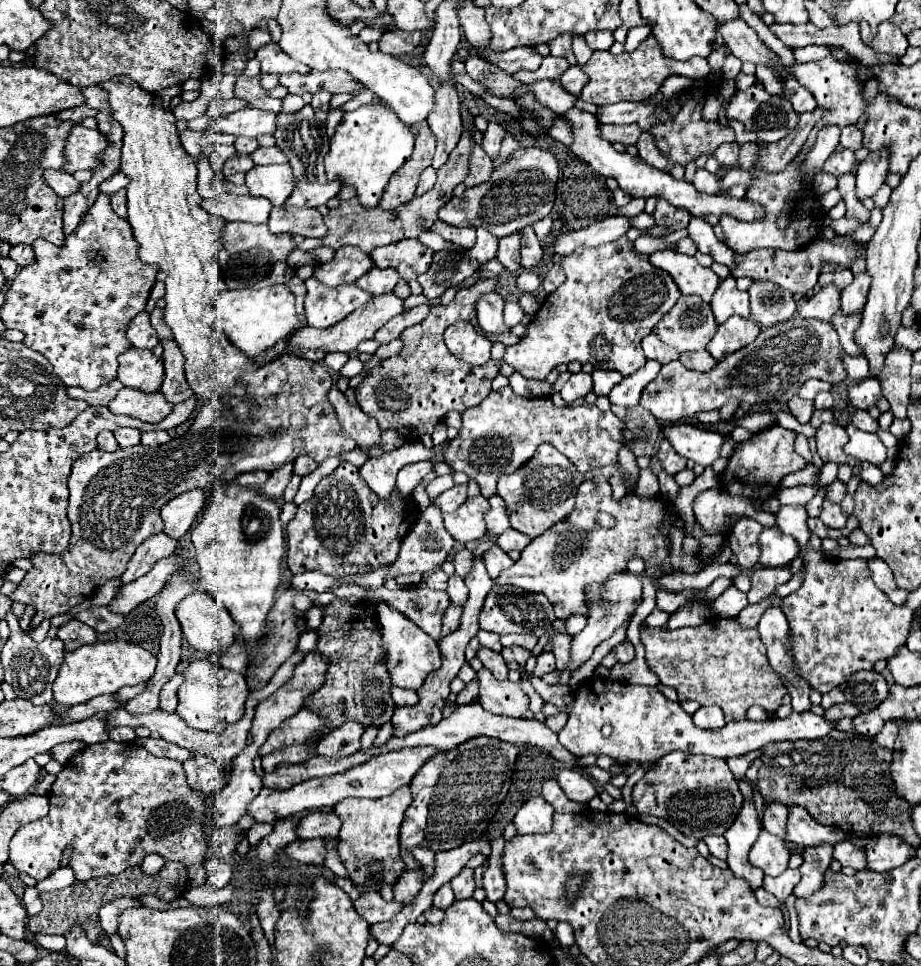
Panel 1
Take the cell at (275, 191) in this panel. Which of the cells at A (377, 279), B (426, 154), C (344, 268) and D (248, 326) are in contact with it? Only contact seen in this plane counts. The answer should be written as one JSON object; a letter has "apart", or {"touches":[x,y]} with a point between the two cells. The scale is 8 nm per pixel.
{"A":"apart","B":"apart","C":"apart","D":"apart"}

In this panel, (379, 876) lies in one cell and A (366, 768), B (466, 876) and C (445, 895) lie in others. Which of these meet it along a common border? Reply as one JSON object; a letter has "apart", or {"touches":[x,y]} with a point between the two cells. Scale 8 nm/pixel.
{"A":{"touches":[371,799]},"B":"apart","C":"apart"}

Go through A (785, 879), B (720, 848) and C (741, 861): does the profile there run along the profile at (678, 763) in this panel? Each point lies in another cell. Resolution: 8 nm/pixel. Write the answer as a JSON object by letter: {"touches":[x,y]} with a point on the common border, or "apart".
{"A":"apart","B":{"touches":[712,834]},"C":{"touches":[735,818]}}

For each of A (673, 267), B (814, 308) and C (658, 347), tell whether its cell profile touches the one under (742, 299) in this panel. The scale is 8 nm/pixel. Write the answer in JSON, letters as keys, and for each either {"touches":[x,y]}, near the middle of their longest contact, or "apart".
{"A":{"touches":[715,291]},"B":"apart","C":"apart"}

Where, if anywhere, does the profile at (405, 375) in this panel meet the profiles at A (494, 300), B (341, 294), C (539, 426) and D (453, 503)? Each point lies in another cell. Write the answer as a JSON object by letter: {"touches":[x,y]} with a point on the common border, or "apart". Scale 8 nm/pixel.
{"A":{"touches":[475,303]},"B":"apart","C":{"touches":[477,403]},"D":"apart"}

